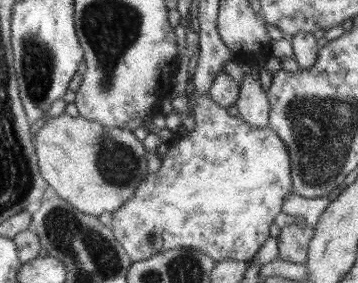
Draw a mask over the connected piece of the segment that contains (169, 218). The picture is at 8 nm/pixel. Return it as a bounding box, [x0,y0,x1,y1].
[111,91,293,264]

